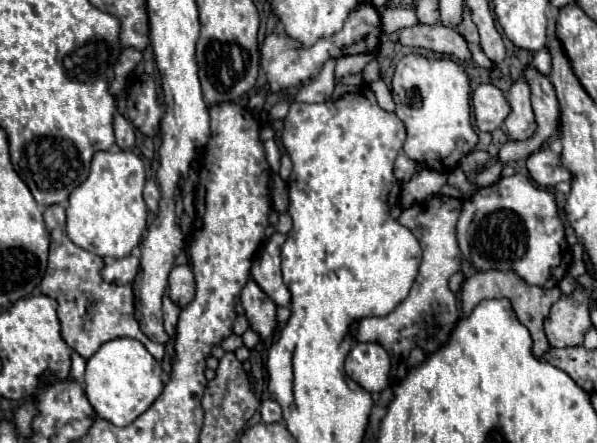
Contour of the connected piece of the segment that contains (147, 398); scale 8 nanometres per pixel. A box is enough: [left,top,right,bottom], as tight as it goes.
[85,338,163,426]

